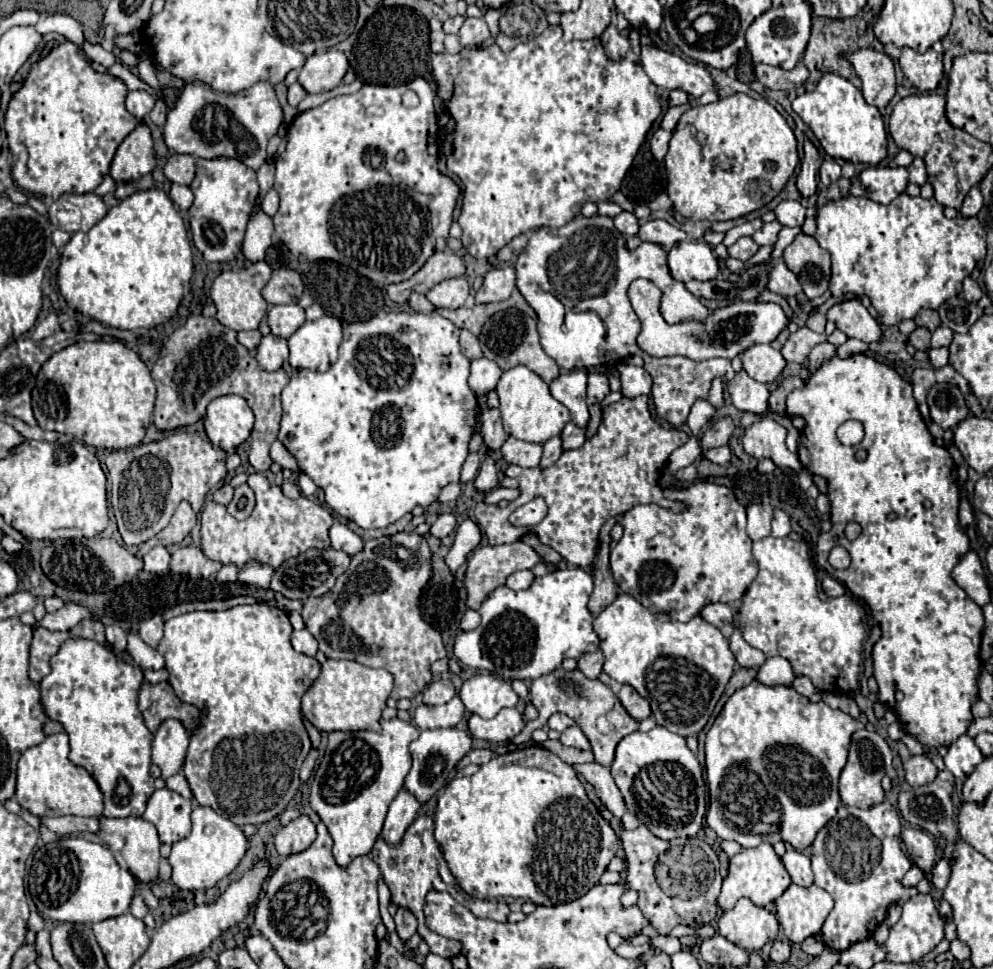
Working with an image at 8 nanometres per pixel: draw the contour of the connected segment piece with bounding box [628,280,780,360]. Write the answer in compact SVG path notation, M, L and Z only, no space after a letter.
M634 280L630 284L630 290L628 290L628 296L630 296L630 302L632 302L632 308L636 312L636 316L640 318L642 322L642 330L638 334L638 346L650 354L650 356L674 356L674 354L680 354L680 356L686 356L686 358L692 358L692 360L708 360L708 358L728 358L732 360L734 356L742 354L746 348L750 348L752 344L770 344L778 332L780 332L780 306L776 304L770 304L770 302L732 302L730 306L726 308L718 308L714 310L710 316L708 316L708 322L702 326L702 324L696 324L696 322L684 322L684 324L666 324L664 318L660 316L660 290L650 282L650 280Z

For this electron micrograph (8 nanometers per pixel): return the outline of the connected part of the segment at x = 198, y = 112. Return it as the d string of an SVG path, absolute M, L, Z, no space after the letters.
M264 80L256 82L254 86L242 90L240 94L222 94L222 92L212 90L204 82L188 82L176 106L168 112L168 118L164 124L164 142L168 150L174 150L178 154L190 154L204 160L236 158L244 166L258 170L266 160L266 144L278 132L280 124L282 124L282 108L276 96L276 88L270 82L264 82Z

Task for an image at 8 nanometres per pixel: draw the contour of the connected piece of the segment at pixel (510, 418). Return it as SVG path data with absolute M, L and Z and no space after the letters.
M526 366L510 368L502 374L496 386L498 398L500 398L500 414L502 414L502 426L506 434L524 440L524 442L538 442L544 444L552 436L558 436L564 428L564 424L570 420L570 414L566 406L562 406L556 398L552 398L548 384L528 370Z

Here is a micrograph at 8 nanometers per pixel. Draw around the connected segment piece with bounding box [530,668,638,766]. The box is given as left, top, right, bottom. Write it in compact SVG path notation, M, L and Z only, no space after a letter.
M556 668L554 672L532 680L530 700L538 708L538 712L540 712L538 720L542 724L556 712L564 712L570 718L574 718L576 724L586 734L586 738L590 740L596 762L602 766L610 766L614 762L618 742L624 736L638 730L638 722L628 716L628 712L624 710L624 706L620 704L618 698L616 698L616 712L614 712L614 692L608 686L604 686L600 680L586 678L580 670L566 672L564 668Z

